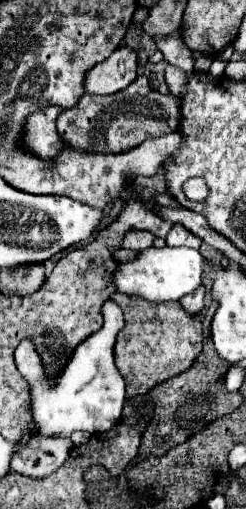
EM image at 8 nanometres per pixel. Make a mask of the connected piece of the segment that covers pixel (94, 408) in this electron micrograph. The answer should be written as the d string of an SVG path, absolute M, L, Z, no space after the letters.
M110 299L102 305L102 315L104 318L102 329L90 335L74 351L74 357L72 361L68 361L66 371L62 371L52 385L46 381L46 373L42 369L40 357L32 341L22 341L18 345L16 367L32 387L32 413L34 413L38 435L68 437L72 431L104 433L118 423L126 395L124 395L124 381L114 365L114 343L116 343L116 335L124 327L124 315L122 309Z

